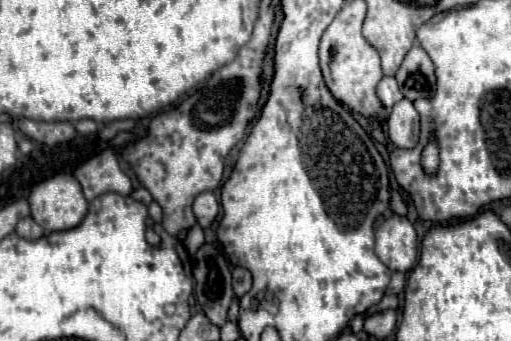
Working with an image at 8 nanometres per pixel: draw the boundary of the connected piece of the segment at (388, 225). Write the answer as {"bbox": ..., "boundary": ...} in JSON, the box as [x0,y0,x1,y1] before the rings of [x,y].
{"bbox":[376,216,418,272],"boundary":[[[390,216],[376,230],[376,256],[392,272],[408,272],[418,258],[418,236],[406,216]]]}

